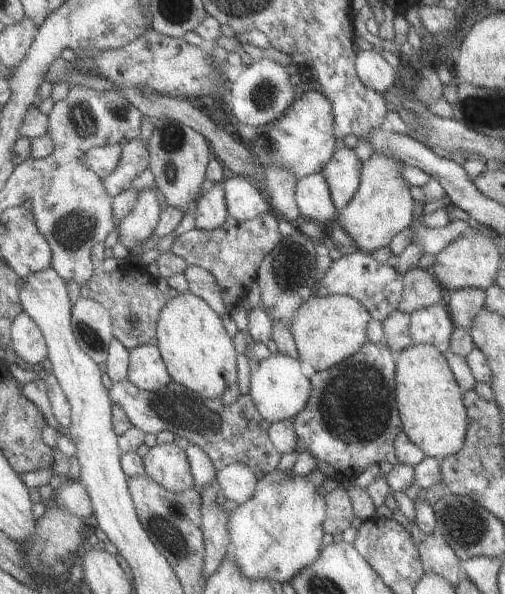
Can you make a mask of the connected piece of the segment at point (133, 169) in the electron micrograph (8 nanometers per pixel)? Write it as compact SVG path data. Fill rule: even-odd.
M138 137L122 145L117 166L107 176L101 178L101 184L110 197L129 188L129 183L148 167L148 146Z

